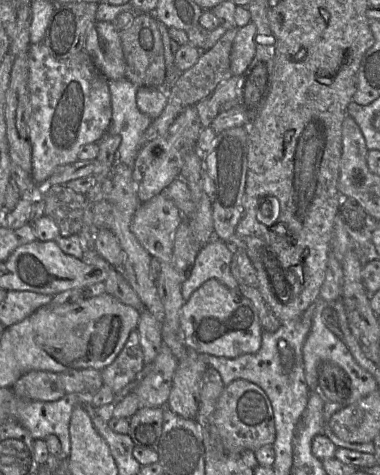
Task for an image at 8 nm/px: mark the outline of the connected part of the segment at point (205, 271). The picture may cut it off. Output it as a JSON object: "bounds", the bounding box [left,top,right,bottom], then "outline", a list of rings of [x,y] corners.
{"bounds":[182,237,238,302],"outline":[[[217,237],[200,248],[190,274],[182,284],[185,302],[196,289],[210,279],[216,279],[231,291],[238,292],[238,282],[230,271],[233,253],[234,249]]]}

